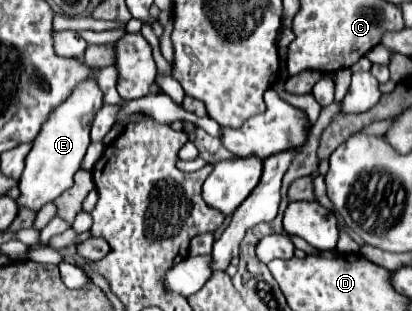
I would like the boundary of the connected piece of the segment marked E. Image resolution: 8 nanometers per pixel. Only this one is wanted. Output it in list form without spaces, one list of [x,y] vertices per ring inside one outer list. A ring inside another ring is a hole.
[[[86,78],[78,82],[78,88],[72,90],[72,94],[50,112],[48,120],[42,124],[36,140],[32,142],[32,150],[26,156],[26,168],[20,178],[20,198],[16,200],[20,206],[40,210],[44,204],[58,198],[62,192],[72,188],[74,174],[80,168],[80,162],[86,154],[86,148],[90,146],[90,126],[94,120],[94,114],[102,108],[104,92],[100,90],[98,82],[94,78]]]

